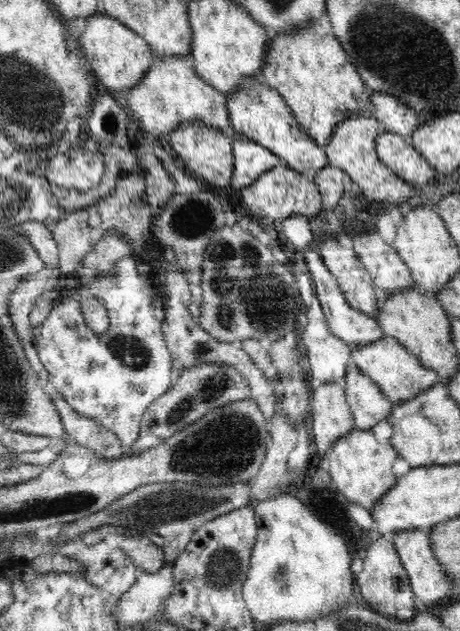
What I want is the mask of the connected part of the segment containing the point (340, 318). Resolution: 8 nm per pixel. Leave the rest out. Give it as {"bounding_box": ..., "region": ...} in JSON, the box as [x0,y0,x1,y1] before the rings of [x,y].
{"bounding_box":[305,251,386,345],"region":[[[305,251],[305,259],[307,259],[306,265],[311,274],[315,295],[319,299],[322,311],[328,321],[329,329],[335,337],[343,340],[348,345],[369,345],[373,341],[379,341],[379,339],[386,337],[385,332],[383,332],[375,318],[369,317],[366,313],[349,305],[344,293],[340,290],[335,276],[329,272],[323,257],[318,251],[317,253],[315,251]]]}

